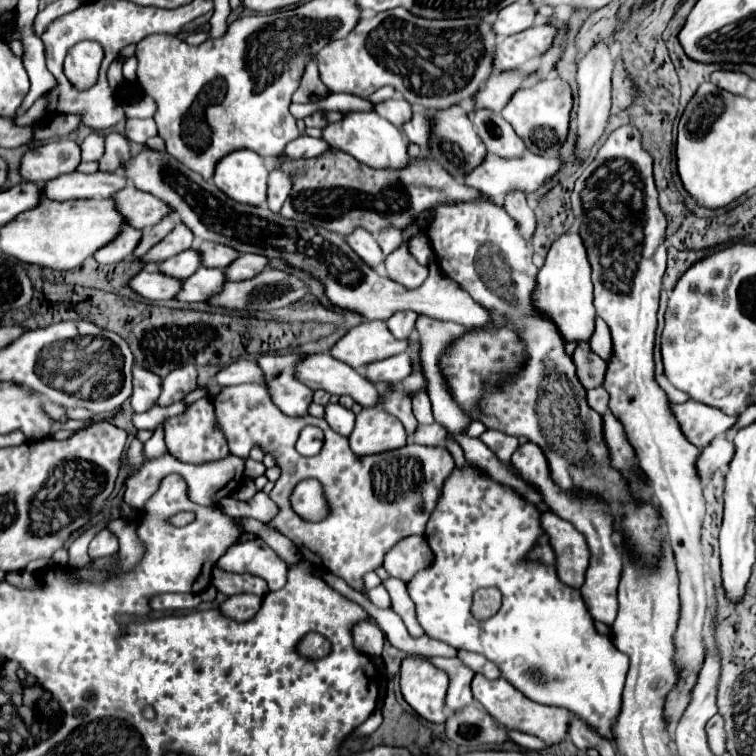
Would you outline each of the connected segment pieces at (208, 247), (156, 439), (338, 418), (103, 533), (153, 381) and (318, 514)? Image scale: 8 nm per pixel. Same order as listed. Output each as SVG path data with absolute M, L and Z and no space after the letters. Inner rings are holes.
M200 242L194 246L202 254L202 266L206 268L220 268L224 270L234 258L238 258L238 252L230 246L222 246L216 242Z
M158 426L152 434L152 438L144 444L144 456L146 458L158 458L162 452L166 450L166 444L164 444L164 434L162 434L162 426Z
M328 404L326 406L326 420L330 428L342 436L350 436L354 430L354 414L352 410L346 410L340 404Z
M100 530L94 540L90 542L90 558L98 560L98 558L108 558L114 556L118 552L118 538L114 534L110 534L110 530Z
M134 366L134 390L130 396L130 404L134 412L148 412L158 396L160 396L160 378L140 366Z
M314 478L301 481L290 500L293 510L308 522L320 522L330 514L330 506L326 506L326 496L322 494L322 484Z

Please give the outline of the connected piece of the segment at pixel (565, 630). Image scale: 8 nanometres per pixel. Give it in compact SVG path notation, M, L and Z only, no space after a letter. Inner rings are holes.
M466 466L464 470L454 468L444 484L438 506L426 524L426 538L434 550L434 562L408 582L408 592L416 604L418 622L430 638L442 640L456 650L484 654L526 698L538 704L566 708L584 720L590 730L612 740L612 724L622 706L628 658L612 644L610 636L602 636L594 630L594 620L586 614L580 590L562 584L552 566L524 560L542 534L538 518L540 512L518 498L514 490L502 488L472 466ZM488 586L498 586L502 590L502 606L488 620L472 620L472 594Z

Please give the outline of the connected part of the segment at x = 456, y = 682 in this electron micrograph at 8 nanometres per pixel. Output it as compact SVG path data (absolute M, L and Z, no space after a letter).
M432 658L432 664L444 670L450 678L450 686L446 692L446 710L458 712L474 702L470 692L470 682L474 678L474 672L468 666L464 666L460 658Z

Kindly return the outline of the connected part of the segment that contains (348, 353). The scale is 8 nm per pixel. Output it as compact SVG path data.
M372 320L354 326L336 342L330 354L354 370L364 370L370 362L378 362L406 350L408 340L396 340L384 322Z

